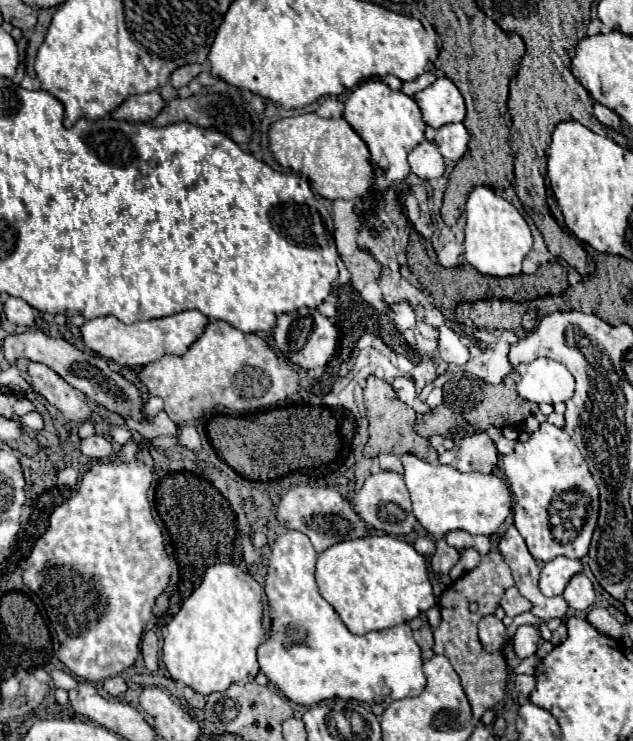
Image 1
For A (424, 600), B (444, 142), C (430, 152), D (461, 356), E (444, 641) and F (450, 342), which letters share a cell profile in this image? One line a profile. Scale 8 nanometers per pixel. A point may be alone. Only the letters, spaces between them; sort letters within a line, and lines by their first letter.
A
B
C
D F
E

